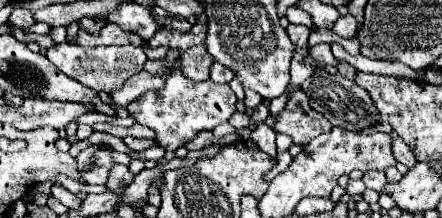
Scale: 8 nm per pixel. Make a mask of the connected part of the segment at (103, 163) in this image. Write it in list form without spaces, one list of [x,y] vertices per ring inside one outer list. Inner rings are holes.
[[[91,144],[77,156],[79,174],[87,184],[105,184],[111,168],[115,166],[113,148],[101,148],[101,144]]]

